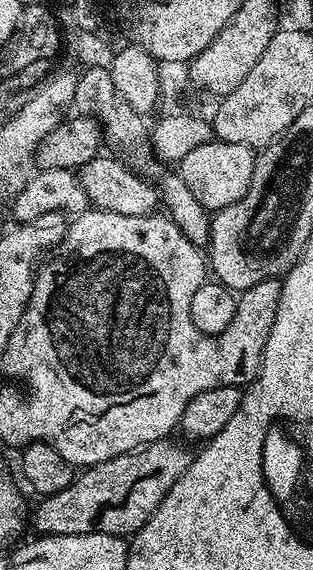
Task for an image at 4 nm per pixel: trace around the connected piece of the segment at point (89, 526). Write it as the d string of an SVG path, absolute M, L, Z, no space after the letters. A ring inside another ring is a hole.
M172 442L147 443L135 451L81 470L62 493L39 500L36 512L30 515L31 530L33 527L37 536L81 535L95 531L121 537L135 535L193 461L191 450L188 452L182 444Z

